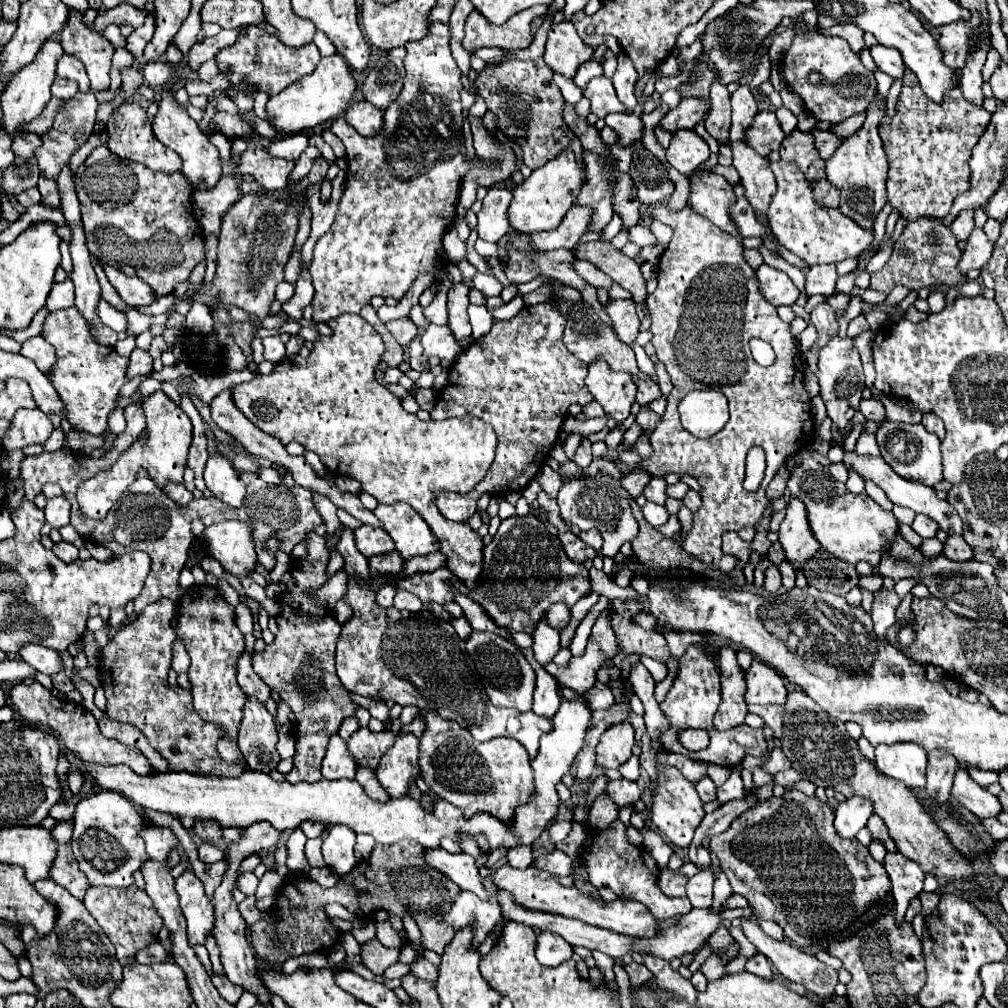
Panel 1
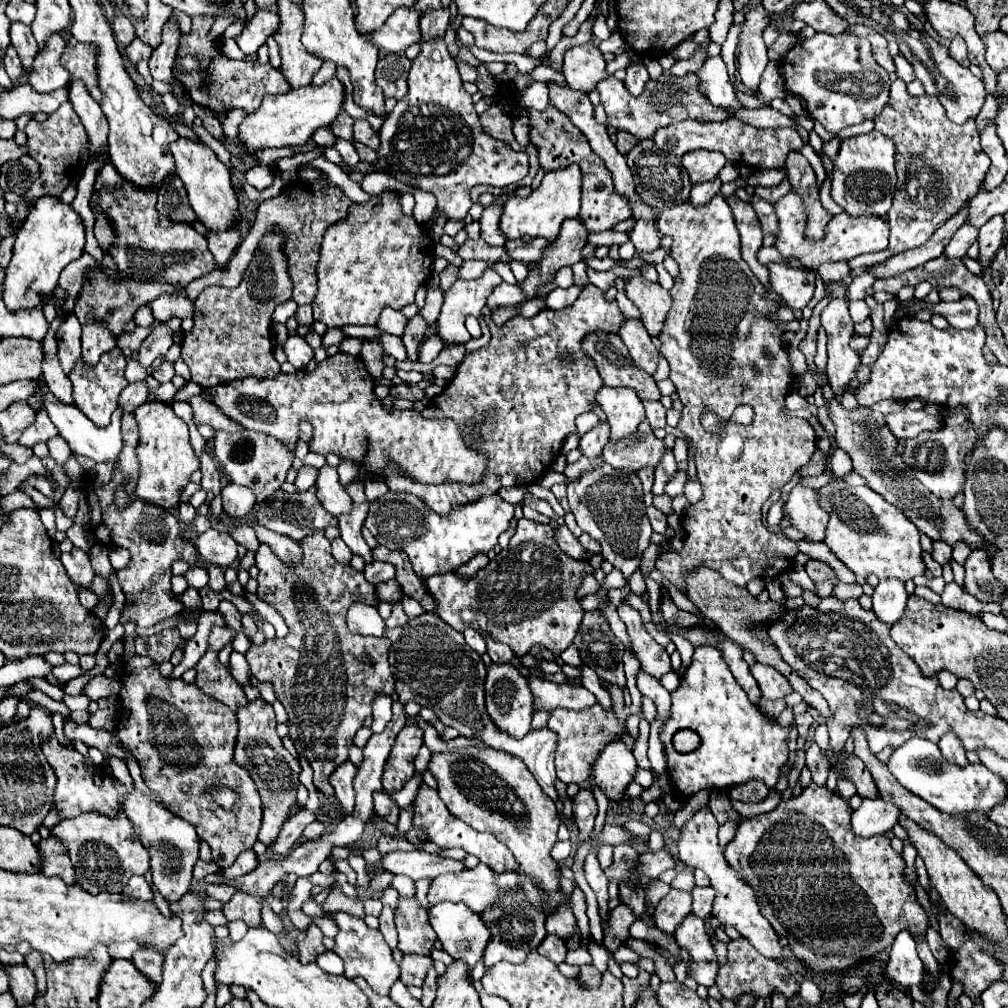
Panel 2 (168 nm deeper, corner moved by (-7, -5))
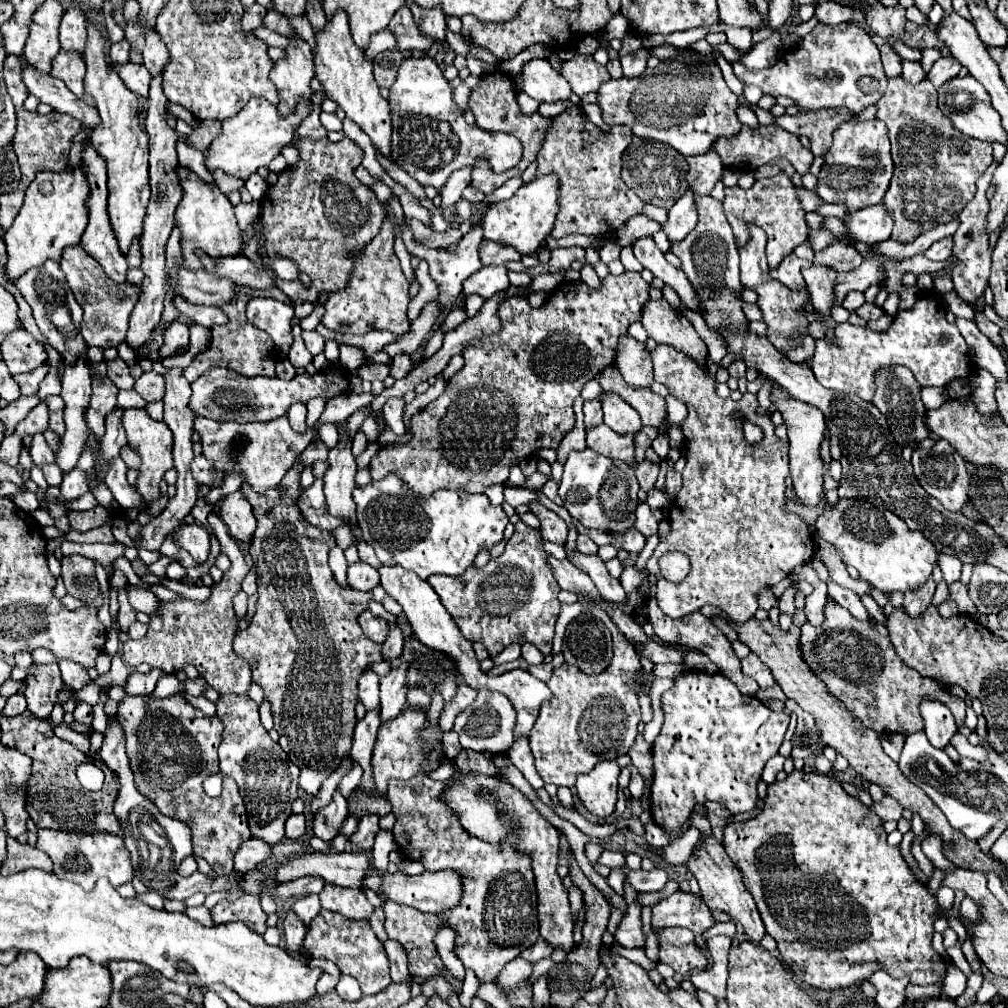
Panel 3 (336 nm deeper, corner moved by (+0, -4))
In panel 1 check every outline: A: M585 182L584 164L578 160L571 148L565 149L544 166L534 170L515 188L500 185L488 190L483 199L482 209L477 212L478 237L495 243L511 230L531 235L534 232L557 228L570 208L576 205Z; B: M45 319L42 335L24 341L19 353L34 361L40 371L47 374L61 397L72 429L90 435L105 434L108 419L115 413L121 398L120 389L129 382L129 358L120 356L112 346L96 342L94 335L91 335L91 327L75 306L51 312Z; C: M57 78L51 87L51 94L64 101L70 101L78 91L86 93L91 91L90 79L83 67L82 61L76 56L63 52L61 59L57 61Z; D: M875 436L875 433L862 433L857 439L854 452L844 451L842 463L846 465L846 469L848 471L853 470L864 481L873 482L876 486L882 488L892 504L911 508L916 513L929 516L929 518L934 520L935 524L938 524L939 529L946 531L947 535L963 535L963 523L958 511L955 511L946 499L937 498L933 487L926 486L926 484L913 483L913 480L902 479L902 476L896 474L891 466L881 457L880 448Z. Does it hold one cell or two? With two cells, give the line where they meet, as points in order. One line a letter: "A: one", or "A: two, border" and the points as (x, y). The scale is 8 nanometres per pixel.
A: two, border (513, 189), (506, 212), (506, 218), (512, 229)
B: two, border (40, 335), (52, 346), (55, 354), (53, 366), (47, 373)
C: two, border (57, 77), (72, 79), (77, 84), (79, 90)
D: two, border (854, 452), (861, 455), (880, 456)

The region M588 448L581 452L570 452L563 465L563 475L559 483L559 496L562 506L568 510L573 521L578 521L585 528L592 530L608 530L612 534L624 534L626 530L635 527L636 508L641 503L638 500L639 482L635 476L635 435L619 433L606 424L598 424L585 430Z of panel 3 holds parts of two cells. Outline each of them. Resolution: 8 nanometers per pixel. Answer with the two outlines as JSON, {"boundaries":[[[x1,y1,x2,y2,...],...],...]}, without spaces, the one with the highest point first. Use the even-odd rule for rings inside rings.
{"boundaries":[[[604,423,586,429,585,432,590,450,610,458,623,460,629,466,635,466,634,434,616,432]],[[586,448,581,452,570,452,563,465,563,475,559,483,559,496,562,506,568,510,573,521,578,521,585,528,608,530,612,534,624,534,635,527,639,482,633,466,623,460,604,456]]]}

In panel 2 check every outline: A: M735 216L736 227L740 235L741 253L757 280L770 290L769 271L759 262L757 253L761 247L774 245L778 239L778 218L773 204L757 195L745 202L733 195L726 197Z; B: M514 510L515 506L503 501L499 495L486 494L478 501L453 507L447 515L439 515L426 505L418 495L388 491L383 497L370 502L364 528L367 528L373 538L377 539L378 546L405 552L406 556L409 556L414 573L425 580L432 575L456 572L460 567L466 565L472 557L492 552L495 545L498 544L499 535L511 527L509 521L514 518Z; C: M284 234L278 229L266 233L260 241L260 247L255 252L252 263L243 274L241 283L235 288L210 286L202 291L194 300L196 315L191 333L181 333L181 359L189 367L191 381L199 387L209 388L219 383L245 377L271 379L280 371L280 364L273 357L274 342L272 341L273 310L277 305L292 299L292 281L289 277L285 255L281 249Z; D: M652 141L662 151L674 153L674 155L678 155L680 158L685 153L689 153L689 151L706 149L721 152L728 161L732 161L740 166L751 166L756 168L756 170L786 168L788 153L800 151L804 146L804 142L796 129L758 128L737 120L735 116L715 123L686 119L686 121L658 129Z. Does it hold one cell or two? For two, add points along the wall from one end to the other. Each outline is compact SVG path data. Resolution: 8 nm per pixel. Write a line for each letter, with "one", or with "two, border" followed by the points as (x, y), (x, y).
A: two, border (750, 202), (750, 206), (759, 221), (763, 235), (763, 244)
B: one
C: one
D: one

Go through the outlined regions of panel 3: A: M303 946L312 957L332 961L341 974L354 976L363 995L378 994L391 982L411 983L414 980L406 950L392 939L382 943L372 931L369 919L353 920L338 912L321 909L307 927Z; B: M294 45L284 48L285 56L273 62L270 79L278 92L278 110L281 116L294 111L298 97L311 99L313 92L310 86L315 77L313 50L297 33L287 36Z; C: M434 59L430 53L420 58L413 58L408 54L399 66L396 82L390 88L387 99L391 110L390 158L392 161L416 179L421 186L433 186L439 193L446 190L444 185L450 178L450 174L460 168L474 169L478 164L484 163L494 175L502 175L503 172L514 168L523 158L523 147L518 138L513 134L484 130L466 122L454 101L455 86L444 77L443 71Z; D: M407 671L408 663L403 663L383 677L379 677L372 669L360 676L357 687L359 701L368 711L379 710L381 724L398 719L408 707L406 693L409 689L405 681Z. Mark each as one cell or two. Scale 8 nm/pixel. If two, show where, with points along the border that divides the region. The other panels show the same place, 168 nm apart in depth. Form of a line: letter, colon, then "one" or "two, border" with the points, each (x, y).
A: two, border (383, 943), (383, 949), (388, 958), (388, 974), (393, 981)
B: one
C: one
D: two, border (380, 677), (378, 682), (379, 709)

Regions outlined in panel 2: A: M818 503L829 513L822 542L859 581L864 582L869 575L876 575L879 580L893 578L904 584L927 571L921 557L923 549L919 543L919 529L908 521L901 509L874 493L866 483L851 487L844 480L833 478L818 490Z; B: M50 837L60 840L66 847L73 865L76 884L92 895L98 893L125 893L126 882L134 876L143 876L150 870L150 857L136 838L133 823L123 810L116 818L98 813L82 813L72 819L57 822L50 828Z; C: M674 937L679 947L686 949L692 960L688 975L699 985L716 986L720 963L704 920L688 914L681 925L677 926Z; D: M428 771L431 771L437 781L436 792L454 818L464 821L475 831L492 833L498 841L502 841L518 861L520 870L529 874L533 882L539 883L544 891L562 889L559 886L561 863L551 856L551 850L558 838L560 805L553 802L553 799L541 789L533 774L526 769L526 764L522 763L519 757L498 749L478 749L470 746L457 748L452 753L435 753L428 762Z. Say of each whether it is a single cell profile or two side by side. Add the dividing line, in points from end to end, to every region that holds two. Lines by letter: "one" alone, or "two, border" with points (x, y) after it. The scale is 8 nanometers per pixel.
A: one
B: one
C: one
D: one

